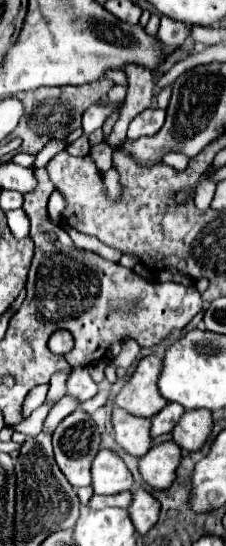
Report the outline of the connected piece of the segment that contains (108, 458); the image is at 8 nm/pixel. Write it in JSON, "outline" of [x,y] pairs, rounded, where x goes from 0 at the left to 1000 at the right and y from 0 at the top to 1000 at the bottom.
{"outline":[[[442,824],[407,846],[416,905],[531,905],[584,897],[584,868],[558,850],[487,824]]]}

